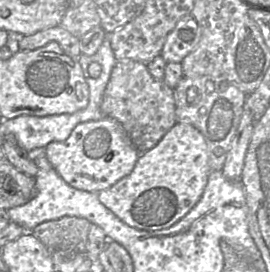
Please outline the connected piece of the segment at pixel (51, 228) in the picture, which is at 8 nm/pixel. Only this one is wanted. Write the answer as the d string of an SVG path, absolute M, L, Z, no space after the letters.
M65 216L46 221L36 226L31 233L48 250L59 252L60 256L86 254L88 233L92 223L84 218Z

